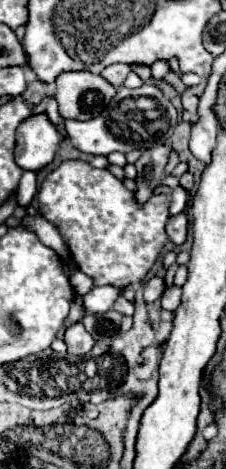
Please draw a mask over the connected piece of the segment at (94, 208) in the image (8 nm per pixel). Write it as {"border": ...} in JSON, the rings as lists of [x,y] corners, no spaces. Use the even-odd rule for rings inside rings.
{"border":[[[67,160],[51,174],[47,174],[39,192],[39,212],[45,220],[57,226],[59,234],[71,250],[73,260],[77,262],[77,268],[91,276],[95,286],[113,284],[117,288],[123,288],[125,284],[143,280],[167,242],[165,224],[169,220],[169,196],[157,194],[151,196],[147,204],[139,206],[133,198],[133,192],[129,192],[123,182],[115,178],[107,168],[93,168],[81,160]]]}

